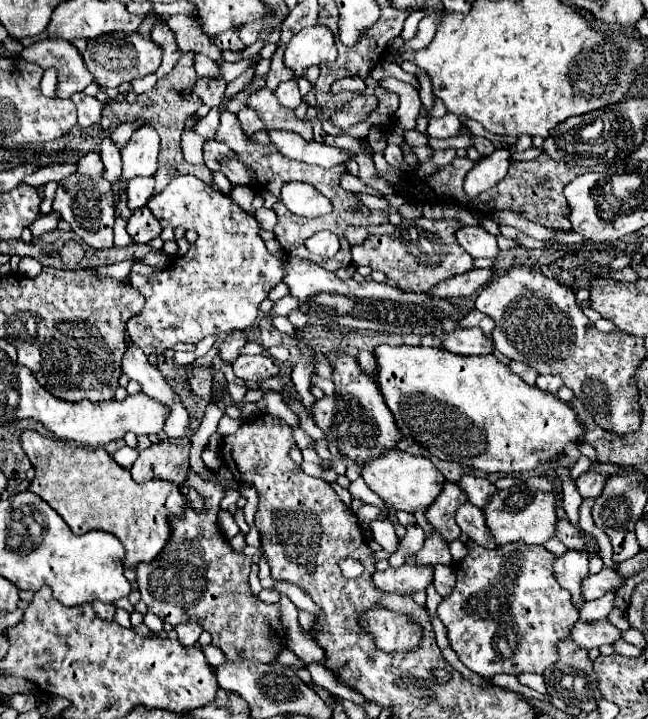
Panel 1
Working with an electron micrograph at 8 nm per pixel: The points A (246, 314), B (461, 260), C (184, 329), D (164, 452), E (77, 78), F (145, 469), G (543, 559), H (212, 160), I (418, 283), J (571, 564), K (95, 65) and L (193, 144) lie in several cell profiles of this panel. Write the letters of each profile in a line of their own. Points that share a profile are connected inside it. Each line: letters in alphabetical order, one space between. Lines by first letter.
A C
B I
D F
E
G
H
J
K
L

